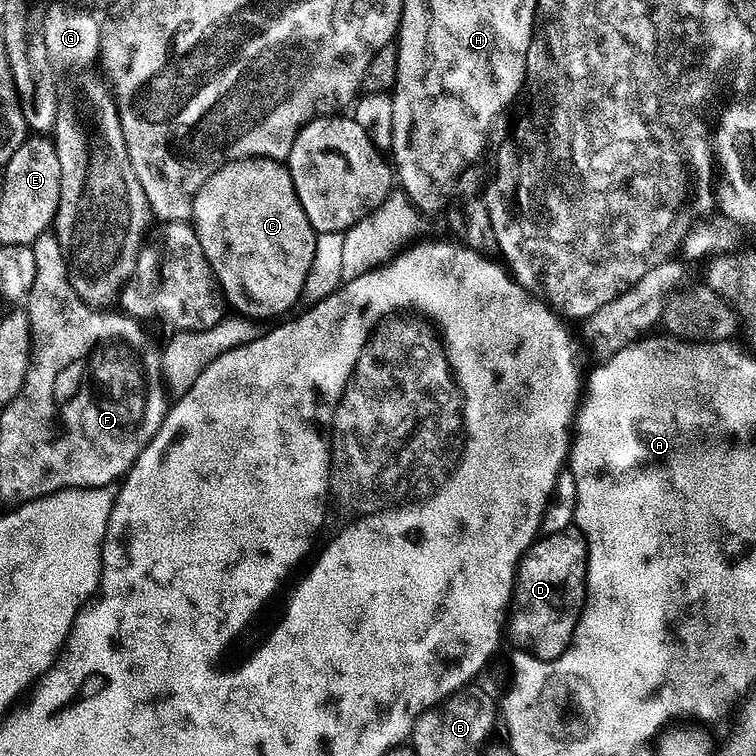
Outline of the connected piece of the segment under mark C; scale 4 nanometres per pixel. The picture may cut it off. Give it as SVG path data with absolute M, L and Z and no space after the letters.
M253 156L251 160L229 160L223 164L196 192L190 223L196 230L202 254L206 254L210 262L225 301L231 307L233 304L239 315L261 322L282 315L284 308L301 303L318 233L310 226L302 202L298 202L294 182L281 161Z

